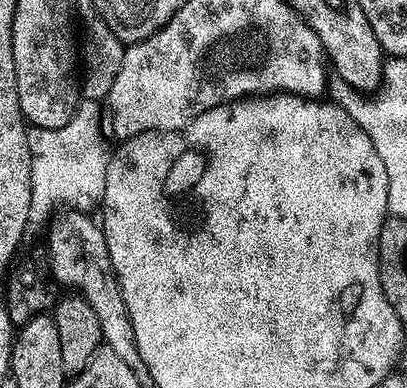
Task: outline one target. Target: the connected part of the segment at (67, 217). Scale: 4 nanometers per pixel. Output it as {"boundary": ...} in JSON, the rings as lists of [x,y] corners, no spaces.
{"boundary":[[[66,209],[49,220],[50,232],[46,235],[46,251],[50,254],[49,274],[55,284],[63,283],[66,289],[73,289],[84,297],[84,301],[88,301],[88,305],[92,305],[100,321],[103,344],[111,347],[123,359],[124,365],[141,372],[142,358],[136,349],[132,321],[128,317],[120,287],[114,277],[112,263],[108,257],[108,245],[104,241],[101,226],[95,220],[93,223],[90,218],[87,212]]]}

